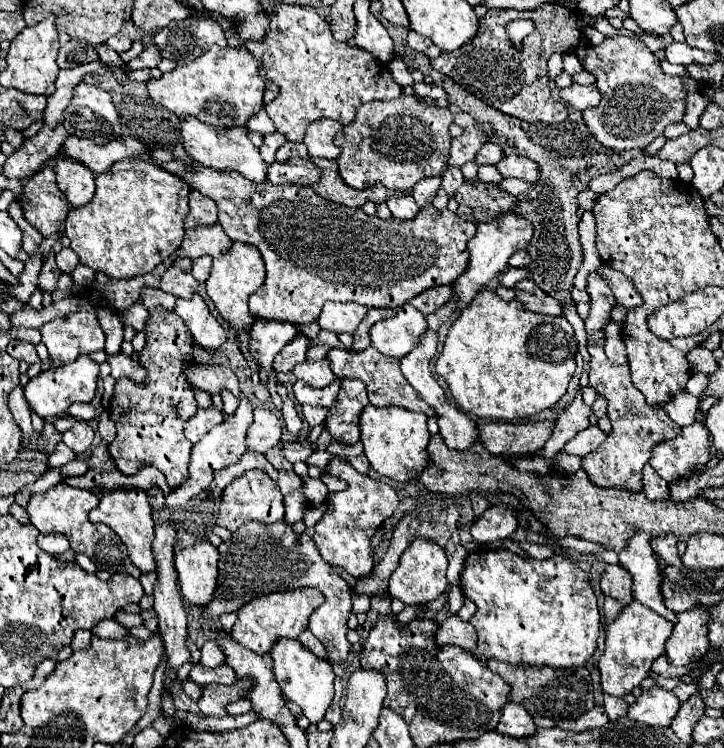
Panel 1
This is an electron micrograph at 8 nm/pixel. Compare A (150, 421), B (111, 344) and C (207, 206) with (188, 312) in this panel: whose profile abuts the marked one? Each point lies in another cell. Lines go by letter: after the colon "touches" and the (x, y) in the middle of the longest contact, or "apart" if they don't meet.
A: touches (185, 325)
B: apart
C: apart

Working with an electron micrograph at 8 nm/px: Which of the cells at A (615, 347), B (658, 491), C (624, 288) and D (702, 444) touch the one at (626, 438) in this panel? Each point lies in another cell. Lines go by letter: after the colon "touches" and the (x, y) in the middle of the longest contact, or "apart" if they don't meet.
A: touches (608, 357)
B: touches (641, 476)
C: touches (608, 286)
D: touches (661, 442)

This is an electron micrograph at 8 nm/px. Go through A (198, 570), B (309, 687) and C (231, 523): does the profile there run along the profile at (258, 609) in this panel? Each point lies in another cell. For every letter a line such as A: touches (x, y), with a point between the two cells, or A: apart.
A: apart
B: touches (281, 638)
C: apart

